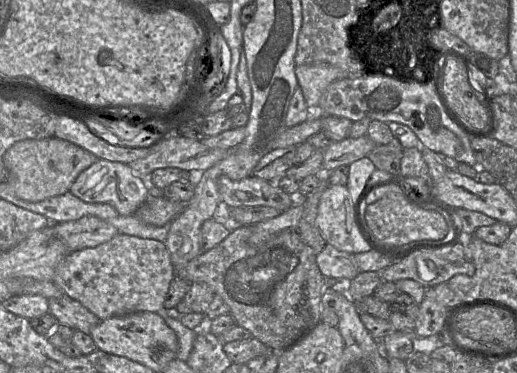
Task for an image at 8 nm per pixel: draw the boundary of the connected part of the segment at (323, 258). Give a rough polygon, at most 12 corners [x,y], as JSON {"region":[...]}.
{"region":[[326,243],[316,264],[327,279],[352,280],[354,255]]}

